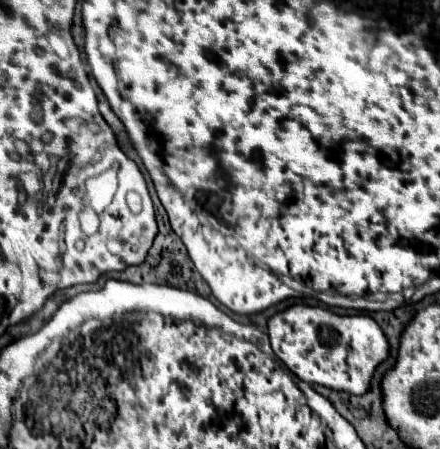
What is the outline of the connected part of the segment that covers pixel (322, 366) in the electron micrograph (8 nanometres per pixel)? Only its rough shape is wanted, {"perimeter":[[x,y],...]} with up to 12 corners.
{"perimeter":[[323,306],[269,318],[301,380],[365,394],[389,356],[373,318]]}

